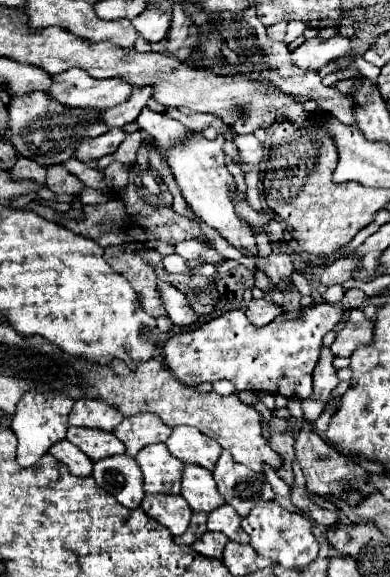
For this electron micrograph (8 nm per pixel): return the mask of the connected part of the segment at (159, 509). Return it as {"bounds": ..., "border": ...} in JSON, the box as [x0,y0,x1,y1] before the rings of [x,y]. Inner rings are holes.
{"bounds":[141,494,193,536],"border":[[[147,494],[141,502],[141,508],[145,514],[167,526],[173,536],[183,534],[193,516],[193,510],[183,500],[183,496],[173,494]]]}

